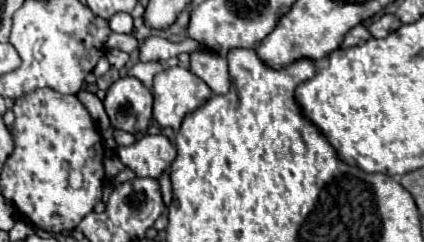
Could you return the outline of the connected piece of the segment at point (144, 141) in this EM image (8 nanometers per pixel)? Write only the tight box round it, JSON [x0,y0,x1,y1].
[102,127,176,179]

